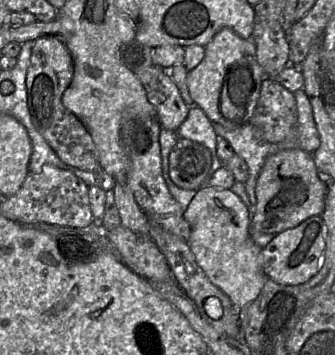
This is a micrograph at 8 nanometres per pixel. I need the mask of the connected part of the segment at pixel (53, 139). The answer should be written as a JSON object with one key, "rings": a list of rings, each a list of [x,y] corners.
{"rings":[[[42,37],[33,41],[26,73],[27,106],[31,122],[62,162],[96,172],[101,170],[97,148],[84,124],[62,104],[62,96],[71,83],[74,65],[64,43]]]}

